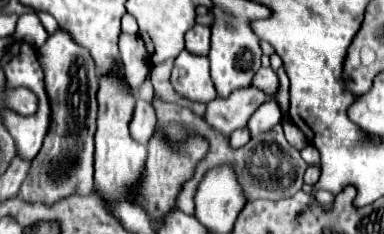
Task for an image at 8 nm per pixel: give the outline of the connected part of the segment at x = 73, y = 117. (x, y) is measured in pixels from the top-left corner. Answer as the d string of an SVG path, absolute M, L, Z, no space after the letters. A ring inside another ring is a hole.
M58 28L42 48L38 48L38 60L46 74L46 90L52 98L52 130L48 132L48 138L44 140L44 146L40 154L32 160L32 170L28 178L24 180L24 186L20 188L20 198L28 202L56 202L56 198L64 198L64 194L72 194L76 190L78 194L90 194L92 190L92 174L94 174L94 132L96 132L96 92L98 92L98 72L96 64L88 50L78 46L72 36Z

